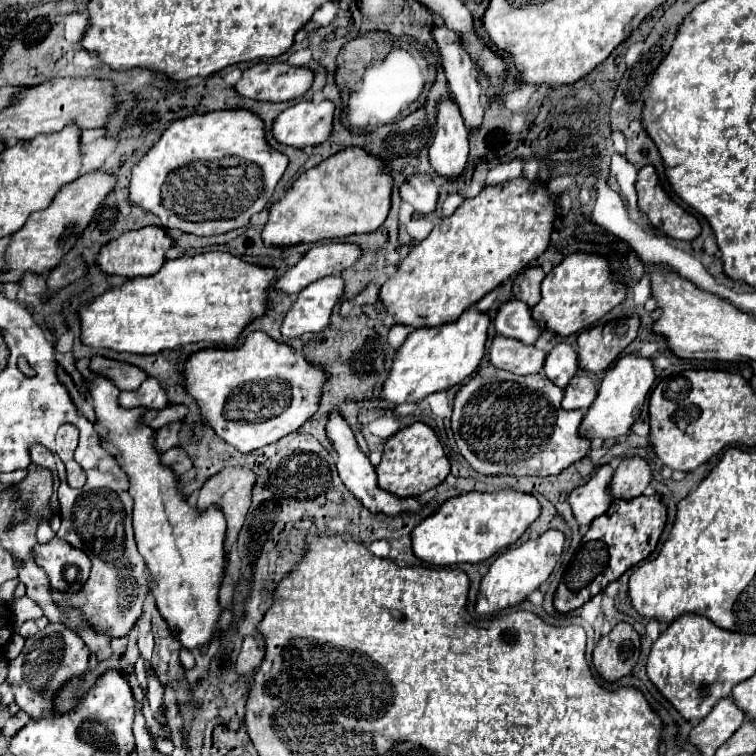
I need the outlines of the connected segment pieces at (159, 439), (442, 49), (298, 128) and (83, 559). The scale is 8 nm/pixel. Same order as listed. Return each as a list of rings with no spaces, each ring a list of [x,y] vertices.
[[[169,423],[167,427],[161,427],[159,431],[155,431],[155,449],[159,453],[165,453],[167,449],[177,447],[179,429],[181,429],[181,423]]]
[[[437,23],[431,33],[433,33],[433,39],[435,39],[435,43],[437,43],[437,47],[439,47],[439,53],[441,53],[441,67],[443,67],[443,71],[445,71],[449,91],[451,91],[455,103],[459,105],[461,115],[463,115],[467,127],[469,127],[469,129],[477,129],[477,127],[481,125],[483,113],[485,113],[485,109],[483,109],[483,105],[481,105],[481,87],[479,87],[479,83],[477,83],[477,67],[473,65],[469,53],[465,51],[459,33],[447,29],[447,27],[441,25],[441,23]]]
[[[301,101],[273,121],[271,135],[277,143],[303,149],[307,145],[319,145],[327,141],[333,127],[335,105],[331,101],[321,101],[319,105],[311,101]]]
[[[59,537],[47,543],[37,541],[33,559],[47,573],[51,587],[57,591],[79,591],[79,587],[83,587],[81,575],[89,575],[91,569],[89,557]]]

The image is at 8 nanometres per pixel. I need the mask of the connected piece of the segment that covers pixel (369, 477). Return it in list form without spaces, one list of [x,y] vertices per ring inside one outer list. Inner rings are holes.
[[[333,407],[327,415],[327,437],[331,439],[333,443],[333,449],[337,453],[337,471],[339,471],[339,477],[341,481],[345,483],[345,487],[369,509],[369,511],[379,511],[379,513],[385,513],[385,515],[399,515],[403,511],[419,511],[423,505],[417,501],[417,499],[399,499],[397,495],[391,495],[383,489],[379,489],[377,485],[377,475],[375,475],[375,467],[369,463],[367,455],[359,449],[357,441],[355,441],[355,435],[353,435],[353,429],[349,427],[349,423],[343,419],[341,411],[337,407]]]

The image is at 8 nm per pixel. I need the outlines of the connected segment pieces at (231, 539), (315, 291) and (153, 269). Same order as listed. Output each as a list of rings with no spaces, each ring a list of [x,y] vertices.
[[[239,469],[221,471],[219,475],[211,477],[199,493],[199,499],[197,499],[199,511],[205,511],[211,505],[215,505],[225,515],[225,521],[227,521],[225,553],[227,555],[243,527],[245,513],[251,503],[253,481],[255,481],[253,471],[239,471]]]
[[[327,277],[305,287],[295,303],[291,305],[285,321],[281,323],[281,333],[285,337],[301,337],[305,333],[319,333],[329,325],[333,305],[343,295],[343,279]]]
[[[143,227],[139,231],[129,231],[117,239],[111,239],[97,255],[95,263],[105,275],[121,275],[121,277],[147,277],[155,275],[163,261],[165,251],[173,245],[173,239],[165,235],[165,229],[161,227]]]

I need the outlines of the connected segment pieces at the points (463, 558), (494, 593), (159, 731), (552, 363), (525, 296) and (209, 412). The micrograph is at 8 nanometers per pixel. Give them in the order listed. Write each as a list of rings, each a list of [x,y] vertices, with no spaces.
[[[503,489],[495,493],[469,491],[447,499],[435,513],[425,517],[413,531],[413,553],[417,559],[431,565],[457,565],[457,563],[479,563],[499,551],[513,545],[525,529],[539,517],[539,501],[515,489]]]
[[[545,531],[537,541],[525,541],[519,547],[511,547],[501,553],[489,567],[487,575],[481,579],[481,587],[475,601],[475,611],[479,615],[493,615],[501,609],[513,607],[521,603],[529,593],[539,589],[539,585],[551,575],[561,549],[565,543],[565,535],[561,531]]]
[[[143,701],[143,713],[145,713],[145,719],[147,719],[147,725],[151,727],[151,737],[157,737],[157,735],[163,735],[163,727],[153,719],[151,711],[149,711],[149,705],[147,701]]]
[[[559,343],[557,347],[551,349],[551,353],[547,355],[547,361],[543,365],[545,375],[561,389],[567,387],[567,383],[575,377],[577,373],[577,351],[567,345],[567,343]]]
[[[529,267],[521,271],[513,281],[513,295],[515,299],[527,303],[533,307],[541,299],[541,281],[545,277],[545,271],[541,267]]]
[[[251,331],[239,347],[231,349],[201,349],[187,357],[181,365],[183,387],[197,401],[201,409],[201,423],[197,429],[203,431],[203,425],[211,427],[213,433],[231,443],[241,453],[251,453],[269,443],[279,441],[287,433],[297,431],[319,407],[319,391],[323,387],[323,371],[315,371],[311,363],[303,355],[295,355],[295,351],[285,345],[273,341],[263,331]]]

